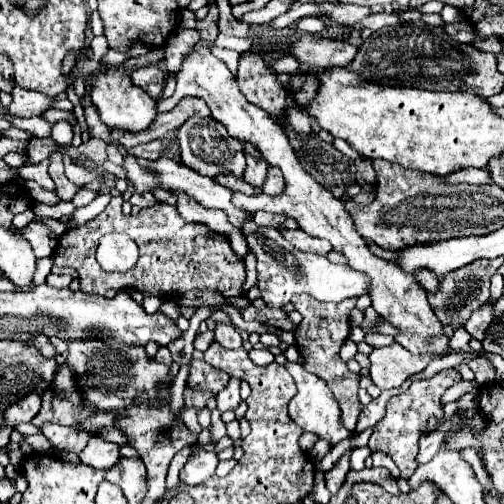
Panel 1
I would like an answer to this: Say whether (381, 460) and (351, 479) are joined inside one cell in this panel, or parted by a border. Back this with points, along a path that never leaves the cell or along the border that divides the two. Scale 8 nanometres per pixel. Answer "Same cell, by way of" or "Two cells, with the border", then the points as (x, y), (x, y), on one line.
Two cells, with the border (374, 467), (385, 468), (389, 470), (393, 478), (397, 479)

